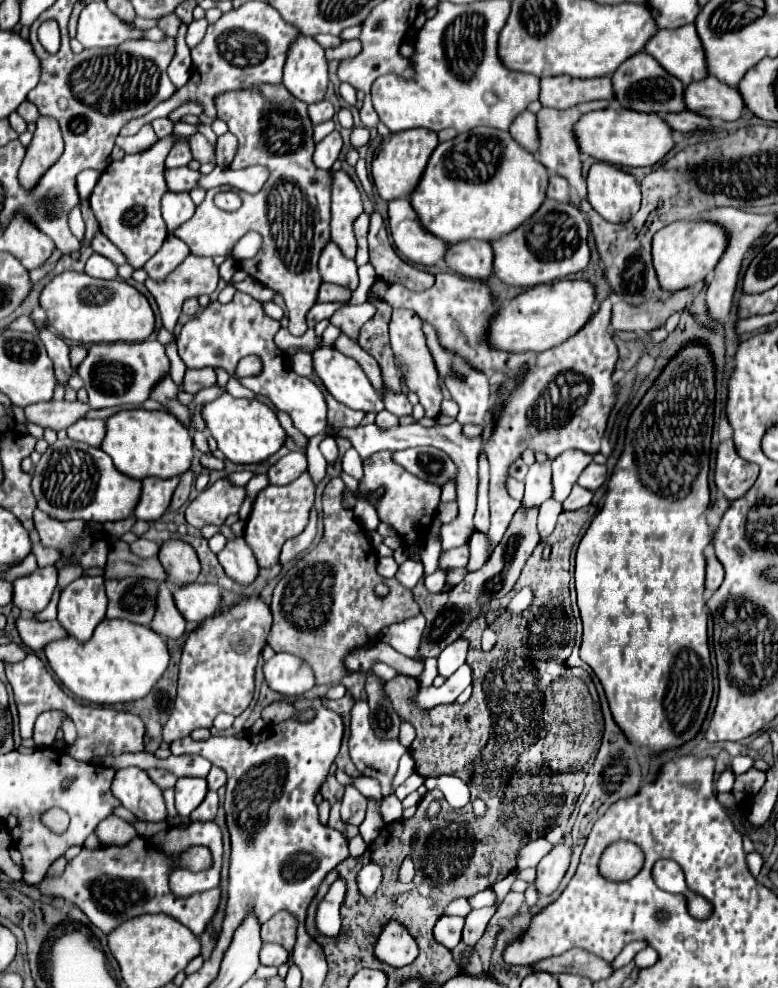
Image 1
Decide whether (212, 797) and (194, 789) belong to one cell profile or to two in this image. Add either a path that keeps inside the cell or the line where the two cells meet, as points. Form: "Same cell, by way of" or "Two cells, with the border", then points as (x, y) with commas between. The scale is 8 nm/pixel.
Two cells, with the border (189, 817), (204, 801), (209, 791)

